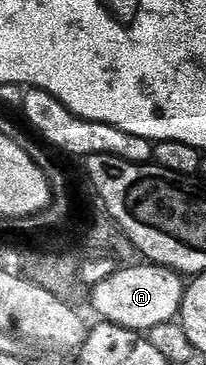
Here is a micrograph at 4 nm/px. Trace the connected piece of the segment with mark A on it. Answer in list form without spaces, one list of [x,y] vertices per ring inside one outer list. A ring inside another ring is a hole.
[[[142,264],[131,265],[128,269],[116,268],[109,279],[101,279],[101,283],[90,286],[91,301],[106,324],[148,331],[147,329],[159,329],[171,320],[174,322],[180,316],[185,290],[184,278],[174,269],[167,269],[163,265]]]

